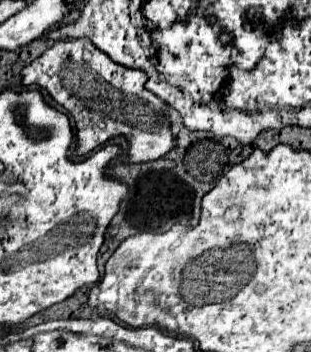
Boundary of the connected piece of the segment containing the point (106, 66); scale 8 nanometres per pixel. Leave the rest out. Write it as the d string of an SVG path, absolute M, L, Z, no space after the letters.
M87 37L83 39L61 39L53 47L49 47L41 57L31 61L21 69L21 85L31 87L37 85L45 89L55 103L65 107L69 115L75 119L77 127L77 143L83 141L83 149L95 149L113 137L125 137L129 143L127 163L147 163L169 153L173 143L169 107L163 99L145 89L147 75L139 69L127 69L115 61L111 61L103 51L99 51Z

